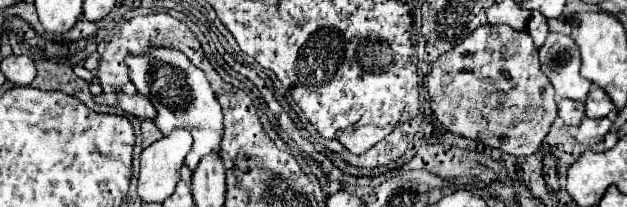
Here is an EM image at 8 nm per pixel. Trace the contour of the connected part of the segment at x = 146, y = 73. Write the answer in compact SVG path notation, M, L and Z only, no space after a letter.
M152 47L150 53L142 57L126 57L126 63L130 67L130 79L138 87L138 93L148 97L156 107L158 111L156 127L162 131L162 135L170 135L178 127L192 133L194 145L188 155L190 171L198 167L204 155L220 153L224 115L202 69L192 65L184 53L176 49L162 49L162 47L160 49Z

